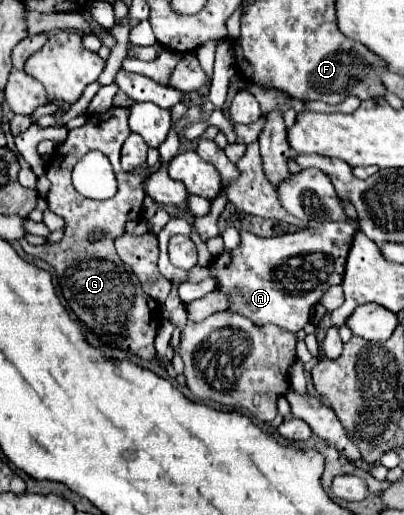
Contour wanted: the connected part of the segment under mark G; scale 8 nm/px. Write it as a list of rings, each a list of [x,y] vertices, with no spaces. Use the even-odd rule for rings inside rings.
[[[111,107],[105,113],[89,117],[97,119],[89,119],[83,127],[69,131],[67,139],[55,149],[47,167],[47,179],[51,181],[51,189],[47,193],[46,201],[48,209],[67,221],[63,239],[59,243],[45,243],[39,247],[29,245],[27,241],[21,241],[21,245],[25,253],[47,261],[57,271],[59,287],[67,305],[103,345],[127,351],[145,361],[155,361],[153,339],[161,325],[159,305],[141,289],[137,275],[119,259],[113,247],[115,237],[123,235],[125,221],[141,217],[145,197],[141,183],[143,177],[147,177],[147,171],[126,172],[121,169],[121,145],[123,139],[127,139],[127,135],[131,133],[127,125],[127,107]],[[93,149],[99,149],[101,153],[111,157],[111,165],[119,183],[117,195],[113,199],[87,199],[79,195],[71,183],[71,171],[75,167],[75,161],[79,161]],[[95,231],[101,233],[101,239],[91,241],[89,235]]]

